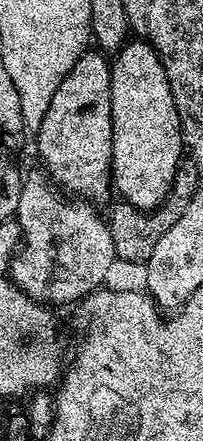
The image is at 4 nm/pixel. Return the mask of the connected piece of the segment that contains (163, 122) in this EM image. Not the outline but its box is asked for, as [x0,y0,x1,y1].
[110,40,184,209]

